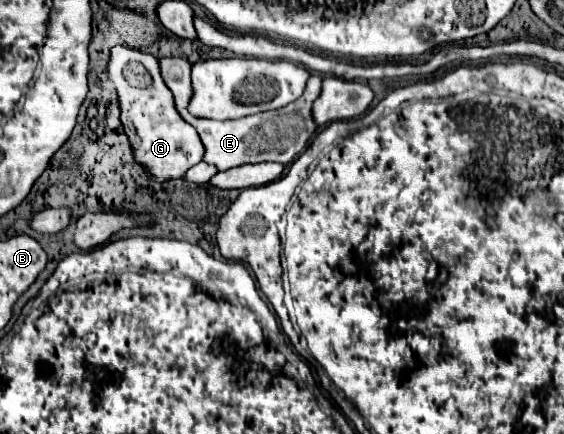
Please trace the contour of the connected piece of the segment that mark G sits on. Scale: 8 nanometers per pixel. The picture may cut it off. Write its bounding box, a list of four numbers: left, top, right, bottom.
[108,46,204,182]

